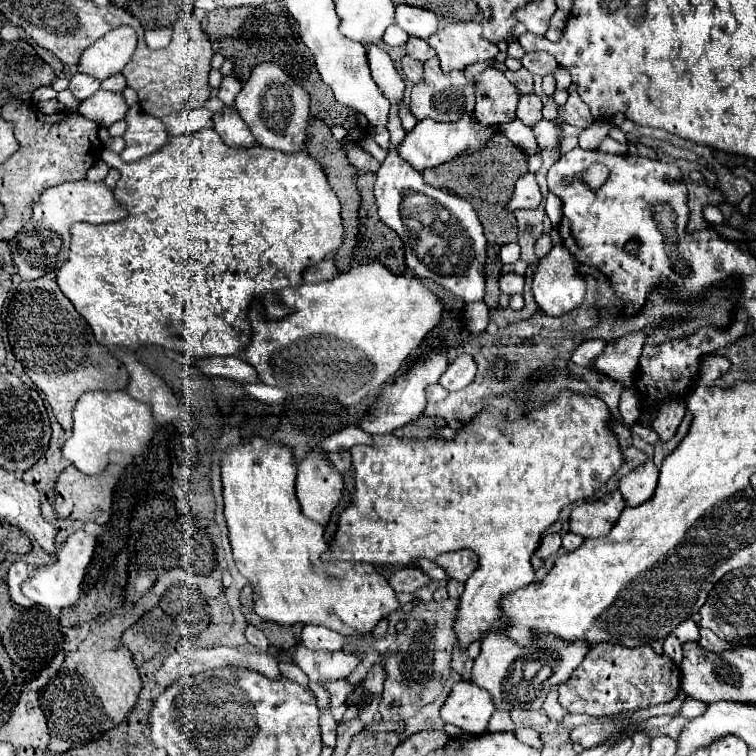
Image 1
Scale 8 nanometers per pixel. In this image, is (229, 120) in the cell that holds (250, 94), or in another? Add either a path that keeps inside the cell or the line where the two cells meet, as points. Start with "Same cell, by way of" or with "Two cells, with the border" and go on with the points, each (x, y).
Two cells, with the border (233, 105), (239, 112), (241, 119), (249, 126), (251, 133), (260, 143), (260, 146)

